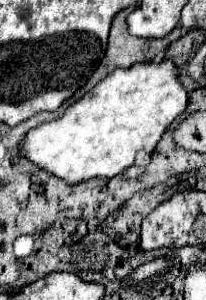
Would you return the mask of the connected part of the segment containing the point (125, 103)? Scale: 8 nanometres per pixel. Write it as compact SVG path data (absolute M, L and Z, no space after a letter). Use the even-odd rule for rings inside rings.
M171 61L161 63L137 63L137 67L115 69L111 75L101 79L87 95L69 105L59 119L41 123L31 129L19 141L19 157L37 165L45 173L65 181L67 185L87 183L91 179L111 179L133 165L137 151L151 153L159 143L163 131L173 123L173 119L185 111L187 93L177 81L179 69Z

